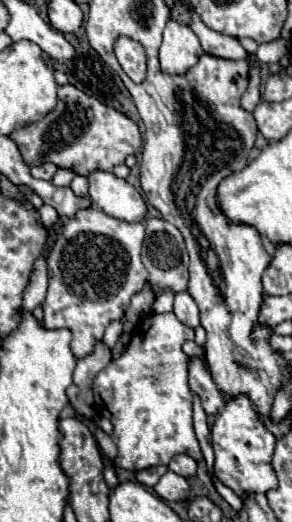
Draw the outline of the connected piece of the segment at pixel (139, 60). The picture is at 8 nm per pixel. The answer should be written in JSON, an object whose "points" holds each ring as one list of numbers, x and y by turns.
{"points":[[119,36,115,40,115,56,125,70,125,74,135,82,141,84,147,78,147,52,145,48,127,36]]}

